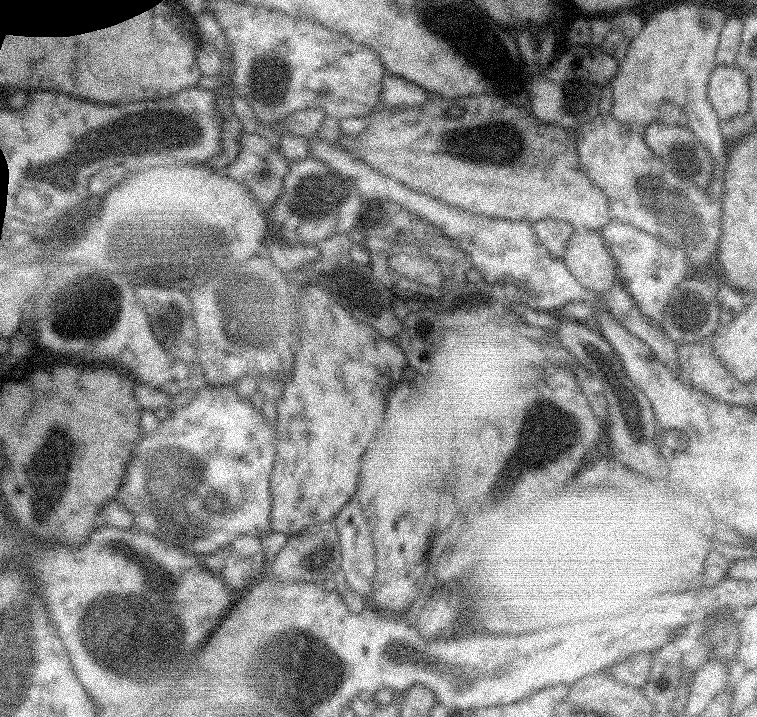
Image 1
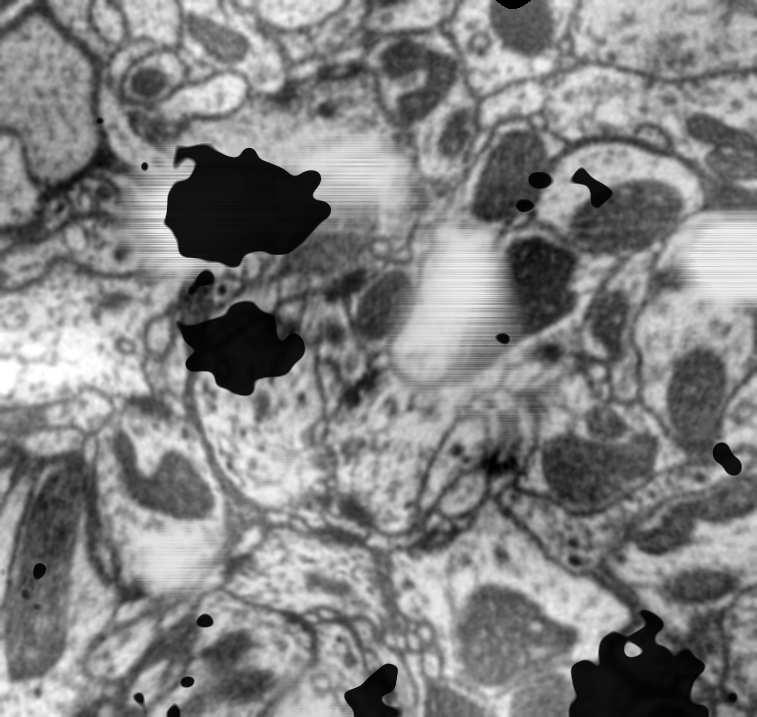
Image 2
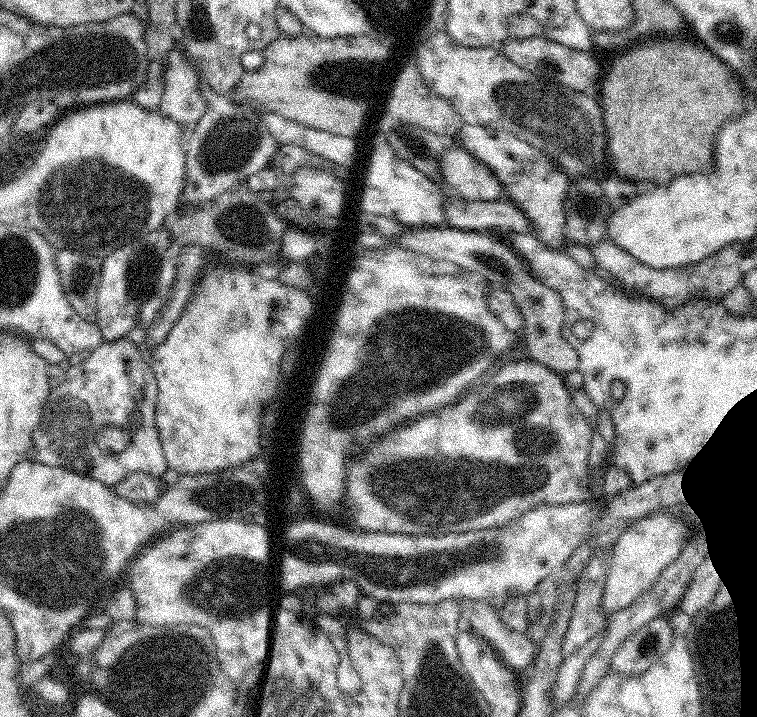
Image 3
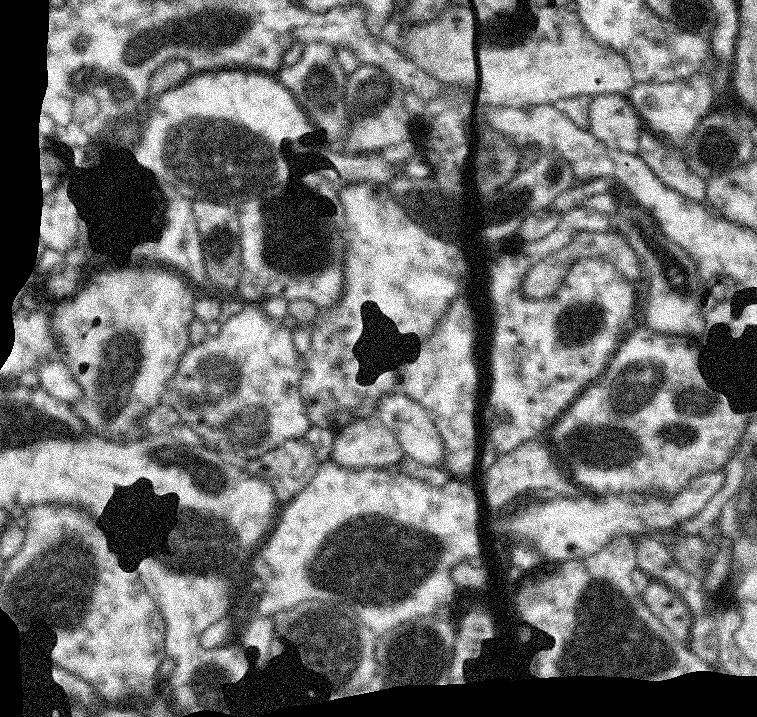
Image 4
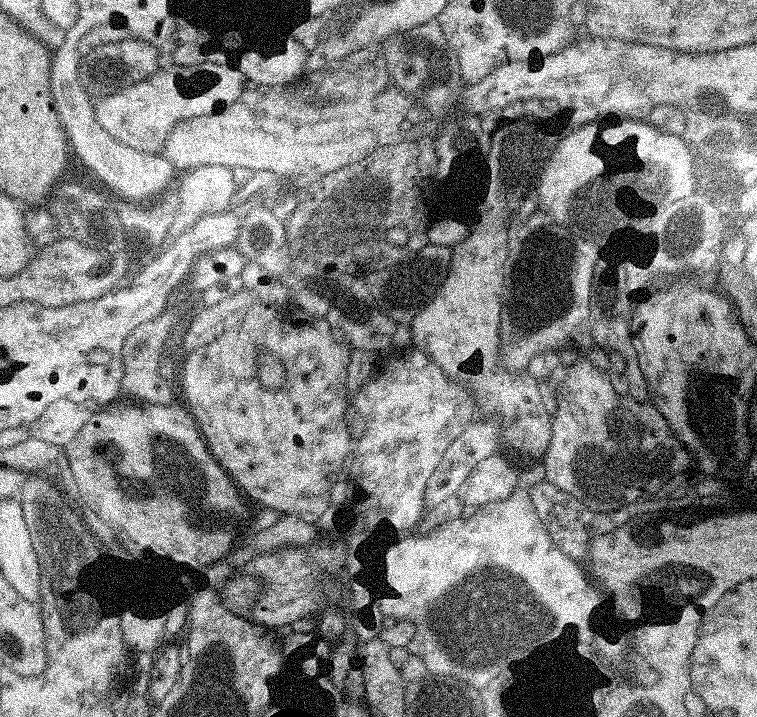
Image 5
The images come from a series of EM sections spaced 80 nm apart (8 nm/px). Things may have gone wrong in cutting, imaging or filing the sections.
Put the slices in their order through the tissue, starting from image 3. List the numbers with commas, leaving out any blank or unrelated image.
3, 1, 4, 5, 2

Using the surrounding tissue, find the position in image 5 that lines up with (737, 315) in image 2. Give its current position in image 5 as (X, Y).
(717, 307)

